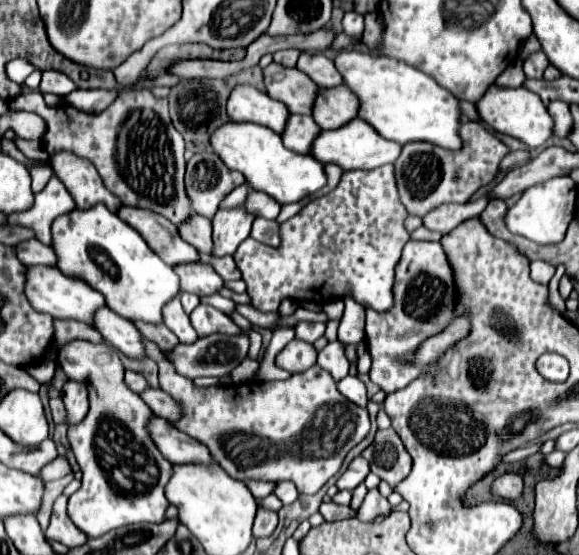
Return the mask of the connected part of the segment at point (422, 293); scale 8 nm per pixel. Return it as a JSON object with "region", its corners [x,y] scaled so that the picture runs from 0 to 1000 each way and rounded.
{"region":[[[717,431],[703,434],[696,449],[696,463],[682,481],[679,532],[682,532],[682,553],[675,560],[655,564],[641,555],[630,560],[630,614],[644,650],[637,679],[665,708],[696,701],[724,679],[748,683],[748,668],[744,668],[748,654],[717,658],[699,650],[699,643],[706,636],[717,636],[734,611],[762,600],[793,571],[789,514],[782,503],[775,463],[769,459],[762,438],[717,434]]]}

